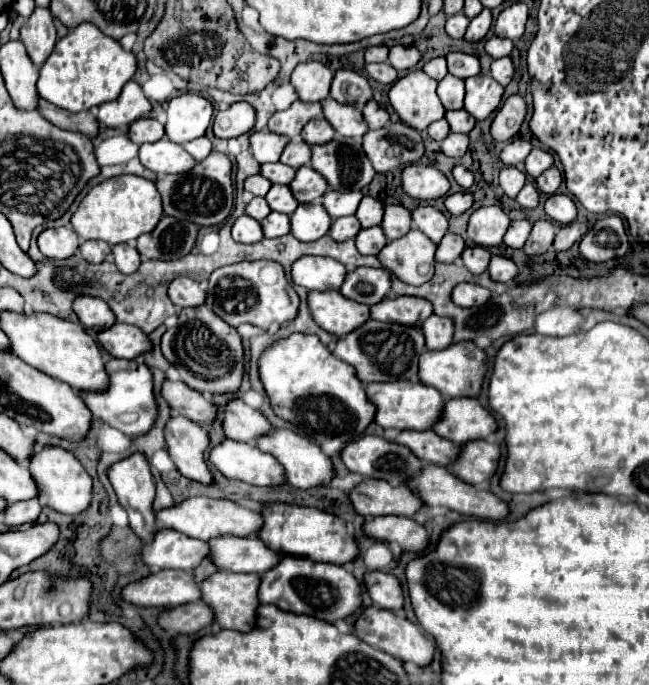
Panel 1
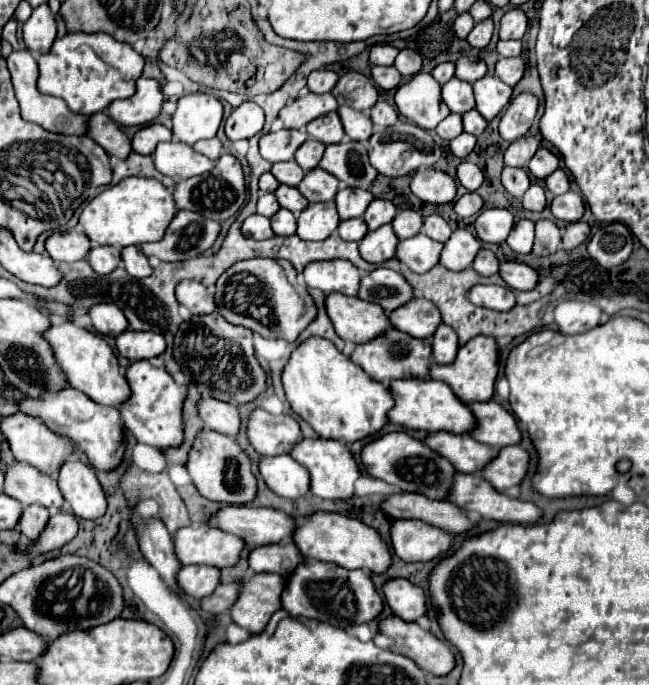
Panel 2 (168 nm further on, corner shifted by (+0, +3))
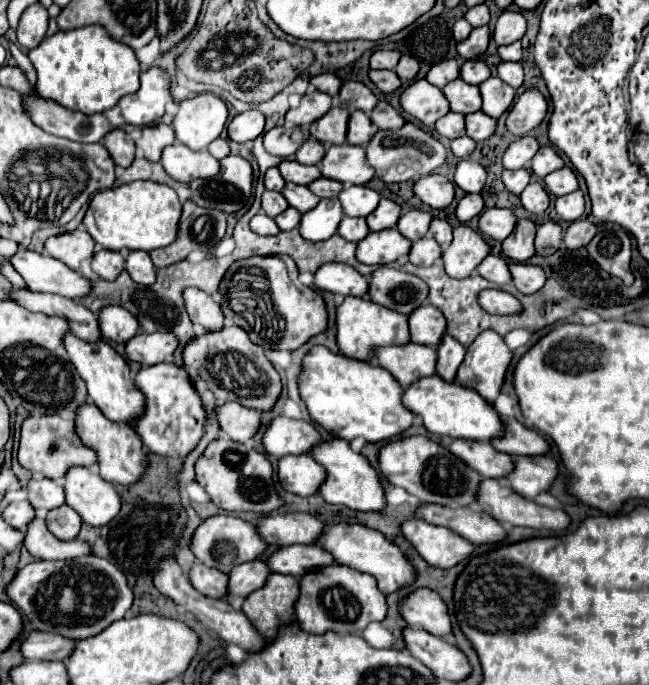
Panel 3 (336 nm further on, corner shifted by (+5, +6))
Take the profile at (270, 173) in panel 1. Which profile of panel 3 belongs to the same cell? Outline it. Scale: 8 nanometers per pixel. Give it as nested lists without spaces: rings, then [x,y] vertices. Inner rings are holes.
[[[284,160],[278,166],[278,170],[286,182],[294,182],[294,184],[310,184],[322,176],[318,166],[304,166],[300,162],[290,162],[290,160]]]

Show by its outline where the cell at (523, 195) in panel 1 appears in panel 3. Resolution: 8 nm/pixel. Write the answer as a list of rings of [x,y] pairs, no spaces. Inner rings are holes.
[[[530,182],[520,194],[520,200],[522,200],[522,206],[532,214],[544,214],[550,204],[548,192],[540,182]]]

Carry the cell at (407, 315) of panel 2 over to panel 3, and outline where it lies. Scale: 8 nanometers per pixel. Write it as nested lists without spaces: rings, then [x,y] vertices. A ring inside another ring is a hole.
[[[426,304],[410,314],[412,342],[436,348],[438,344],[442,344],[444,334],[446,334],[446,318],[438,308]]]

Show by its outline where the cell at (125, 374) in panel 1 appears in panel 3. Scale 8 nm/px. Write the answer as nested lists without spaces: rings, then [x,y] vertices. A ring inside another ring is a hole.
[[[154,364],[138,372],[136,386],[146,396],[146,412],[134,422],[134,430],[142,438],[144,446],[158,456],[186,458],[200,442],[206,428],[204,402],[188,372],[176,364]]]

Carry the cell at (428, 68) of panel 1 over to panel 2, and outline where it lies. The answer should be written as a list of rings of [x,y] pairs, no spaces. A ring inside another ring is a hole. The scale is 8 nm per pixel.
[[[439,63],[433,71],[431,71],[431,75],[443,85],[443,83],[447,83],[451,77],[453,77],[453,73],[455,73],[455,65],[453,63]]]

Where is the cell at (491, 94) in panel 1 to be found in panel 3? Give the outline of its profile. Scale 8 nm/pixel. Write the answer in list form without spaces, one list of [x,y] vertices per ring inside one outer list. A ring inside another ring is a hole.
[[[492,76],[486,82],[480,84],[480,92],[482,92],[482,112],[492,116],[492,118],[500,118],[512,104],[516,90],[512,86],[506,86],[500,78]]]

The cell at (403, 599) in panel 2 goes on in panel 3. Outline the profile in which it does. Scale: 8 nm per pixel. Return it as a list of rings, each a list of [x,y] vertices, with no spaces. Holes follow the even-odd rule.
[[[418,588],[406,600],[402,600],[400,614],[412,628],[422,628],[434,636],[452,636],[448,606],[428,588]]]

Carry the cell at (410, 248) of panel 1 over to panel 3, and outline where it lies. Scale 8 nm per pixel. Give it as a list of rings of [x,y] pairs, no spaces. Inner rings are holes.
[[[424,236],[422,240],[418,240],[418,244],[412,246],[408,258],[412,264],[416,266],[432,266],[434,262],[438,262],[442,256],[442,248],[438,246],[438,242],[432,236]]]

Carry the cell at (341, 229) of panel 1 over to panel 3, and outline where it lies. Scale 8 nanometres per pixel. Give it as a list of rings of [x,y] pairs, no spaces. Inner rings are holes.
[[[344,216],[342,224],[338,228],[338,234],[348,242],[360,242],[370,234],[370,230],[368,230],[364,218],[348,218],[348,216]]]

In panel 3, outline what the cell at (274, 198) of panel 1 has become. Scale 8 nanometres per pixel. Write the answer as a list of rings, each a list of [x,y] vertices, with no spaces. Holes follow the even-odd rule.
[[[290,182],[286,184],[286,188],[282,190],[282,194],[286,196],[288,204],[290,204],[292,208],[300,210],[302,214],[308,212],[308,210],[312,210],[312,208],[320,202],[320,198],[314,196],[308,186],[298,186],[298,184],[290,184]]]

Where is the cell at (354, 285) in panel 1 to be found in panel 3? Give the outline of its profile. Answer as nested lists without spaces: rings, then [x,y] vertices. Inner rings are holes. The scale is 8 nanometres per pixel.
[[[380,266],[370,280],[368,298],[400,314],[410,314],[428,304],[428,284],[414,274]]]

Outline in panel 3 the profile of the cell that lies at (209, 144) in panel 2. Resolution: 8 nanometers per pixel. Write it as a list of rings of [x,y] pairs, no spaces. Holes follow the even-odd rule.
[[[218,138],[218,140],[214,140],[214,142],[208,146],[208,152],[210,152],[214,158],[222,160],[222,158],[226,158],[226,156],[230,154],[230,148],[228,148],[228,142],[226,142],[226,140]]]

